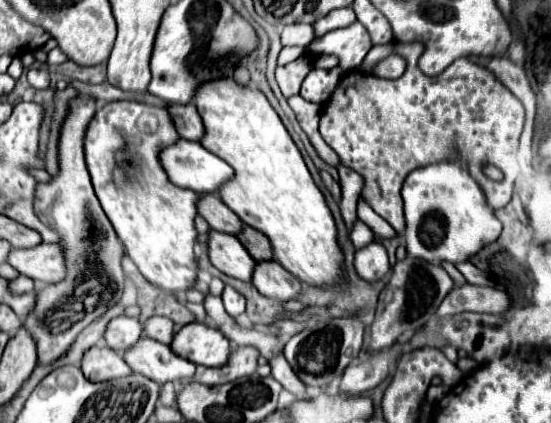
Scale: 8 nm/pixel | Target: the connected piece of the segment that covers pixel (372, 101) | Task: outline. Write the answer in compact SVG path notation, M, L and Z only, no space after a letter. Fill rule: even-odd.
M421 42L396 43L396 53L405 58L405 74L397 80L381 80L367 72L347 72L341 76L337 92L323 108L319 132L337 152L341 162L365 178L363 198L399 234L405 226L401 186L405 176L425 164L433 164L449 152L451 138L457 136L469 152L469 168L485 188L489 204L503 208L511 202L517 144L523 128L521 102L501 86L501 82L479 64L457 58L439 76L425 76L417 60L423 54ZM491 164L503 172L503 180L491 180L483 168Z

